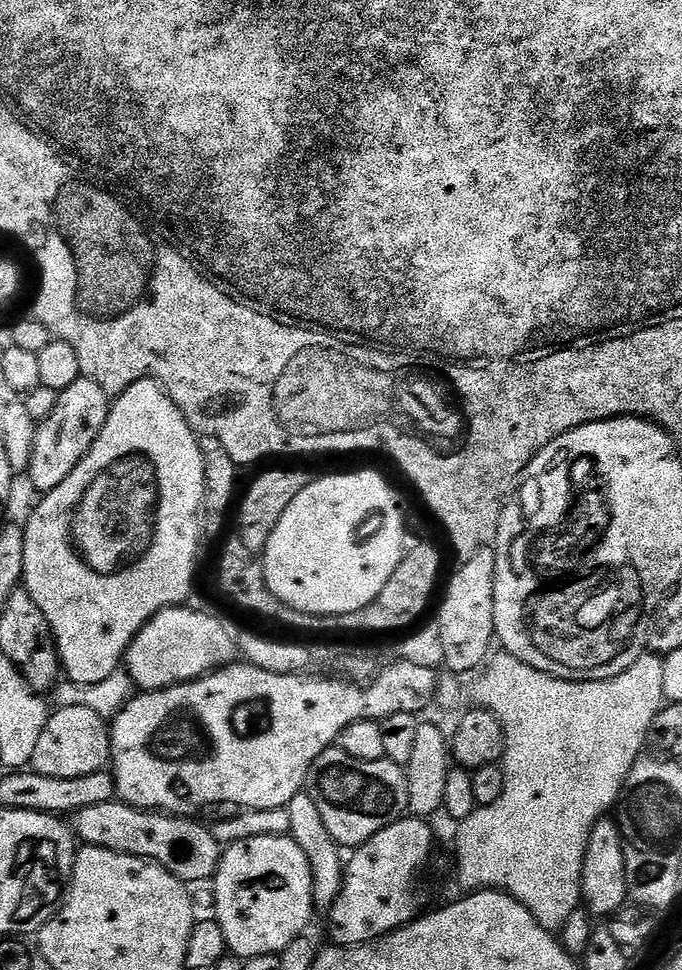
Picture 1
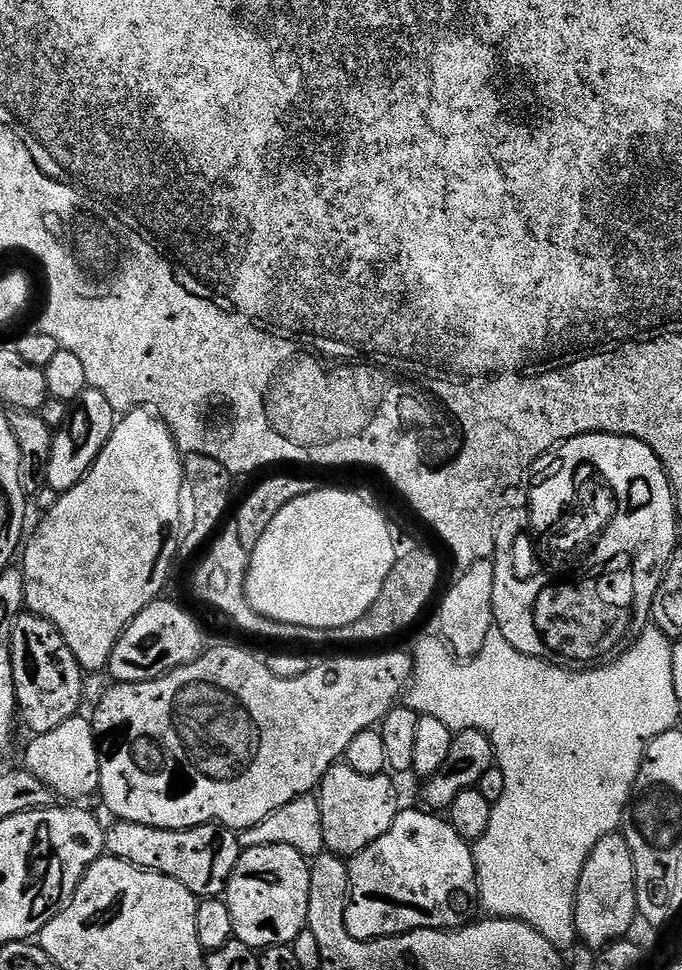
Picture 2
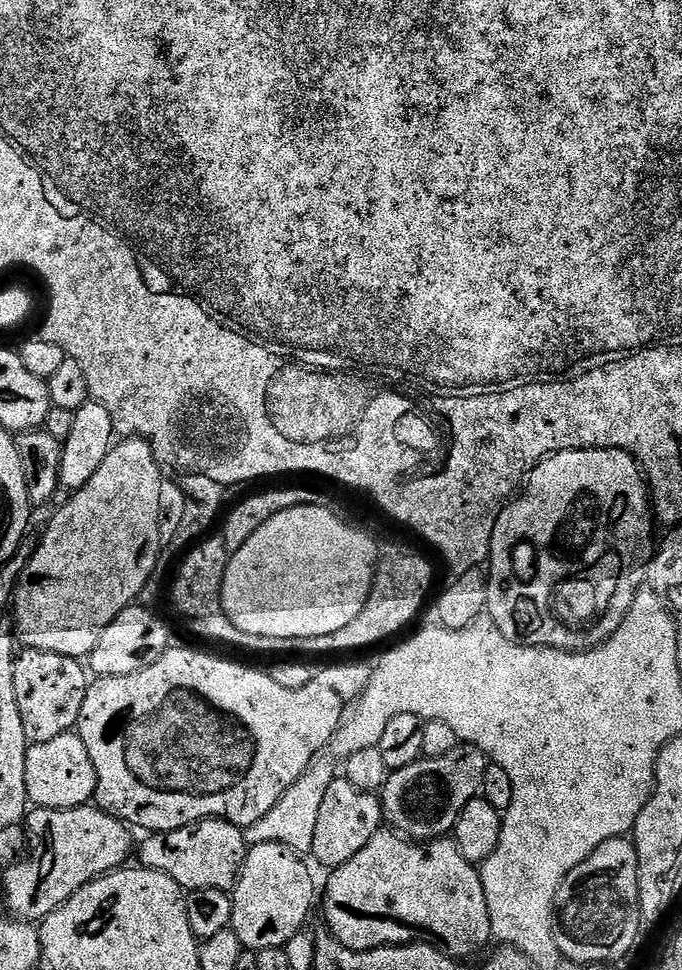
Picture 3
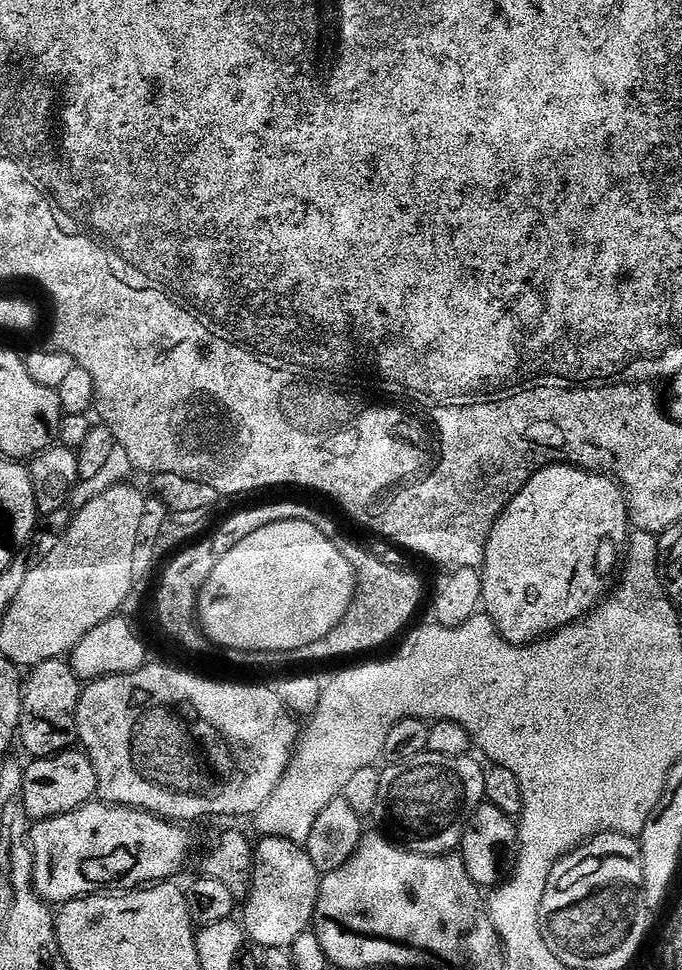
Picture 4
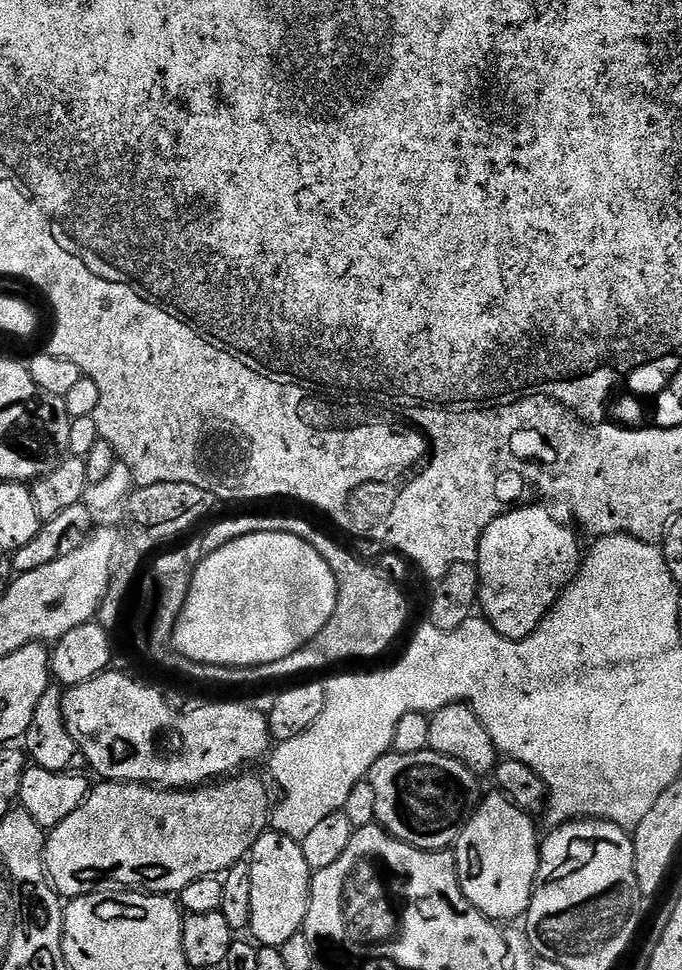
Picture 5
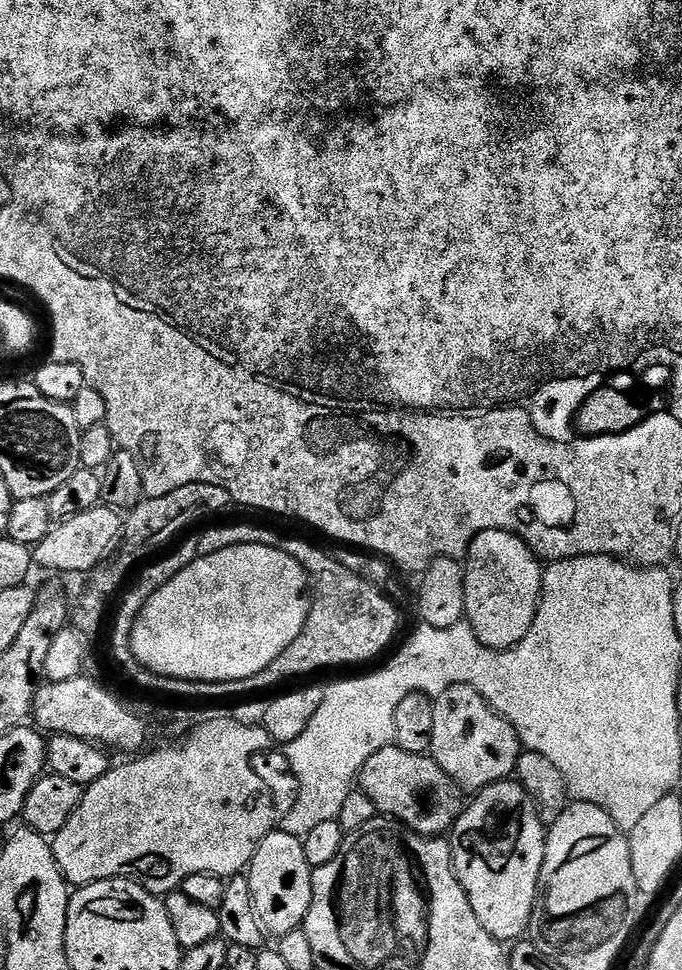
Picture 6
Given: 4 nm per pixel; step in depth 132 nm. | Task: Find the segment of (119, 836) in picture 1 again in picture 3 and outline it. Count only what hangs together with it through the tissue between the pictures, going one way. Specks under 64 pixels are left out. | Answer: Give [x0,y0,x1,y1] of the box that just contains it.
[138,820,246,893]

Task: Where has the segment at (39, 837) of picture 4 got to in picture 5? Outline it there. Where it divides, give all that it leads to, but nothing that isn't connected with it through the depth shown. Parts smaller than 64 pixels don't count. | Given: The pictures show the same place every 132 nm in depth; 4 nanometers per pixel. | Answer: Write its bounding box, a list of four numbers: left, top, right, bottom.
[44,774,270,898]

